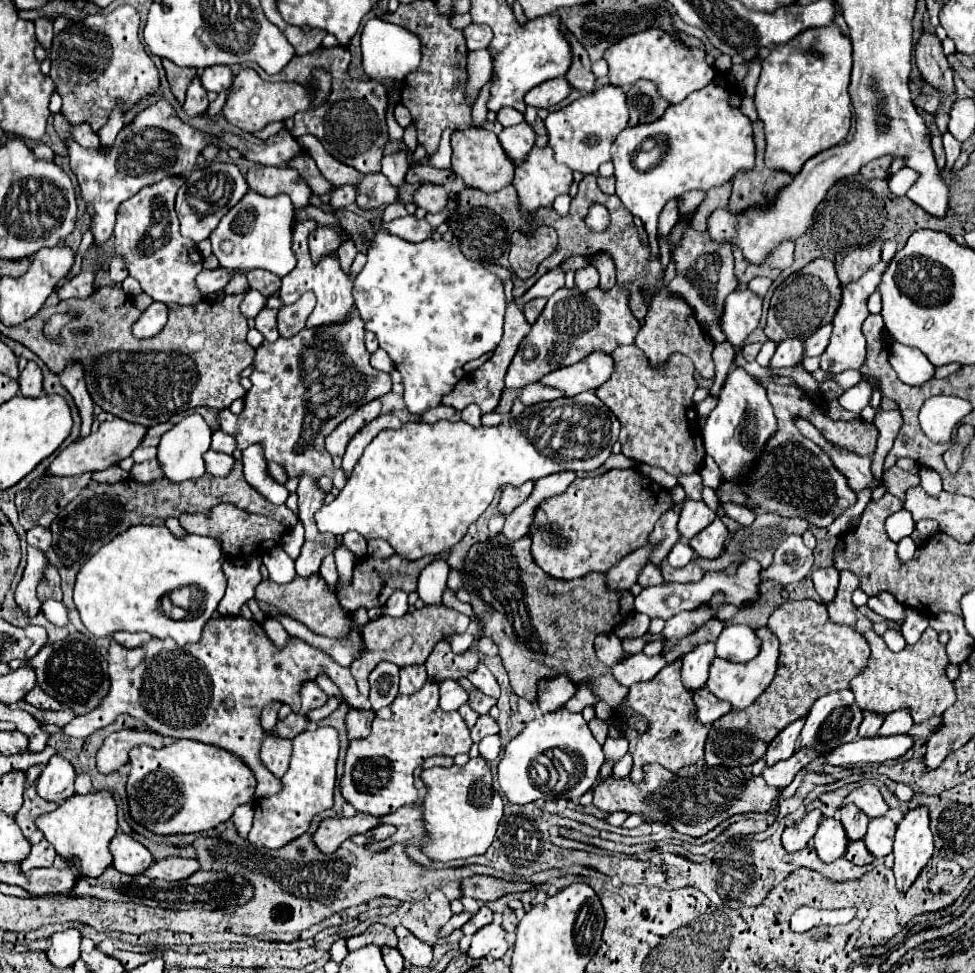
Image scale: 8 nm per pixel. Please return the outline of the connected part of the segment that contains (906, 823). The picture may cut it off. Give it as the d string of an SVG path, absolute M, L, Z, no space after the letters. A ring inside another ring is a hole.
M915 807L903 817L903 821L897 827L893 845L893 871L899 891L907 891L913 885L919 871L933 855L935 843L929 821L931 819L927 807Z

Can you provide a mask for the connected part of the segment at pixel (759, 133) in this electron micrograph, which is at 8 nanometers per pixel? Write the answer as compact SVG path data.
M761 121L753 123L755 131L755 145L757 145L757 165L753 171L739 171L733 179L733 193L729 199L731 211L743 211L751 205L763 205L771 203L773 195L793 179L787 171L767 169L763 163L765 155L765 133L761 127Z

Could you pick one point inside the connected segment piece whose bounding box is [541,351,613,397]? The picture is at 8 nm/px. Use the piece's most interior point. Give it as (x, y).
(593, 371)

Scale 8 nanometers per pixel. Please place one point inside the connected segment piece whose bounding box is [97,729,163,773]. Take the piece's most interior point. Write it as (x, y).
(115, 752)

